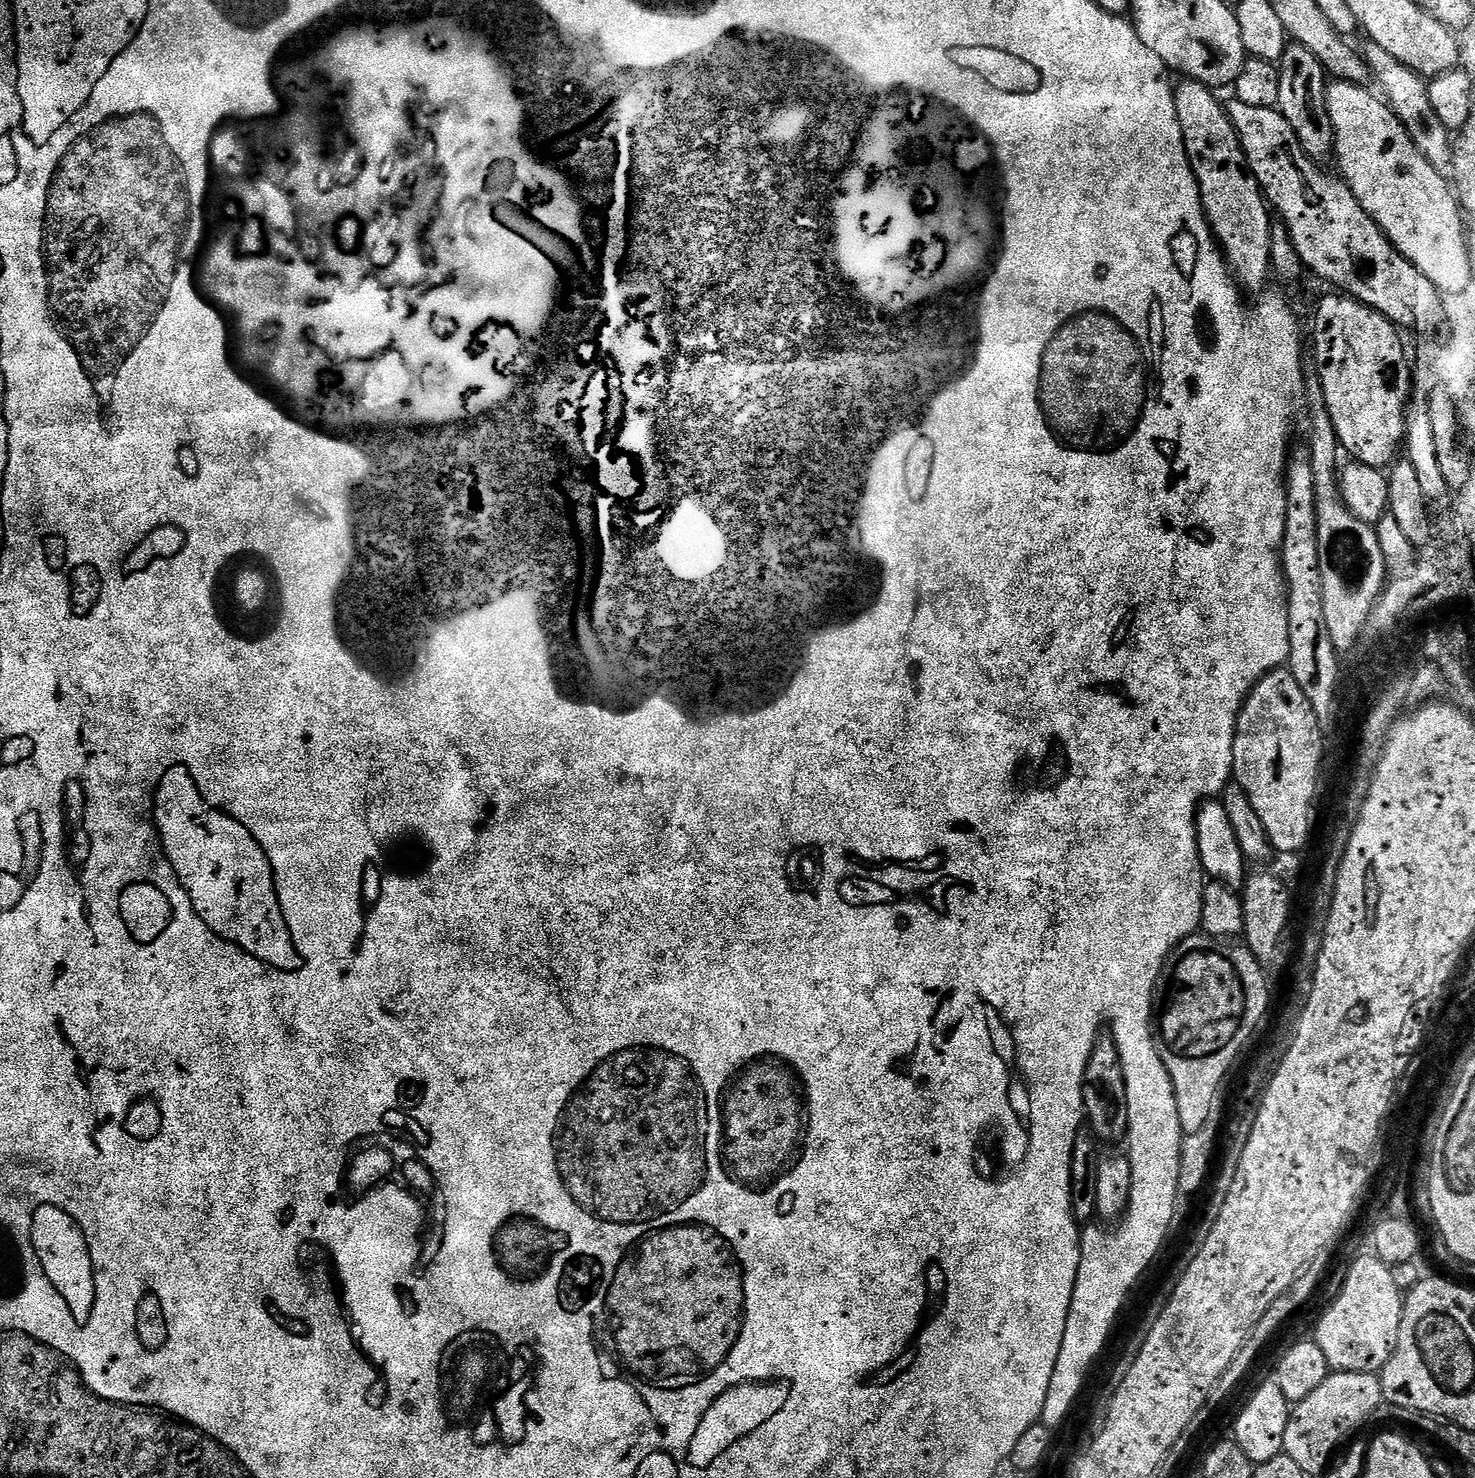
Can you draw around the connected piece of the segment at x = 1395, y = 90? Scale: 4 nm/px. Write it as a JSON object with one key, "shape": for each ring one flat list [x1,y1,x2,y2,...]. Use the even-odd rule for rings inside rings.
{"shape":[[1368,42,1362,48,1362,57,1372,71,1375,83,1380,83,1379,91,1392,113,1400,119,1402,126,1410,134,1414,146,1422,153,1439,172,1447,173,1452,167,1453,137,1446,126,1434,114,1434,106,1430,106,1430,94,1425,77,1410,70,1398,58,1393,58,1382,46]]}

